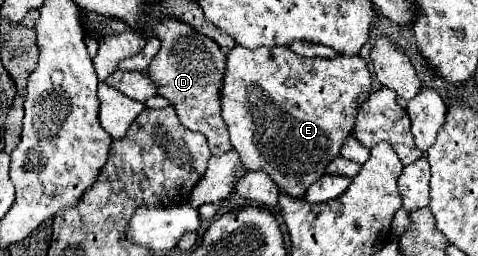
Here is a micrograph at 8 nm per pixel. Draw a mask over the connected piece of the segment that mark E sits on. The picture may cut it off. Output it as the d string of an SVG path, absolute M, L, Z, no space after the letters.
M234 46L228 52L226 76L222 84L222 118L230 130L230 142L238 150L248 170L266 172L292 198L302 198L304 190L316 182L326 166L340 156L340 150L354 128L358 100L372 88L370 70L360 56L338 58L304 58L286 46L244 48Z

